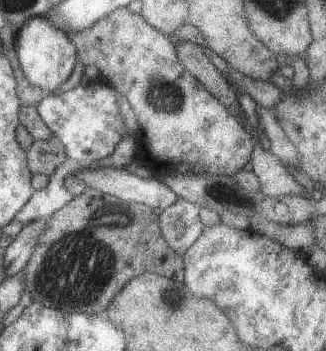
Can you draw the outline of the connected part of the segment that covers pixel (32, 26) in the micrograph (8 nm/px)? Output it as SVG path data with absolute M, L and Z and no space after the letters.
M46 16L33 17L24 27L21 27L16 43L22 69L25 69L30 83L36 85L45 95L58 91L73 75L79 62L77 45L72 43L68 33Z

